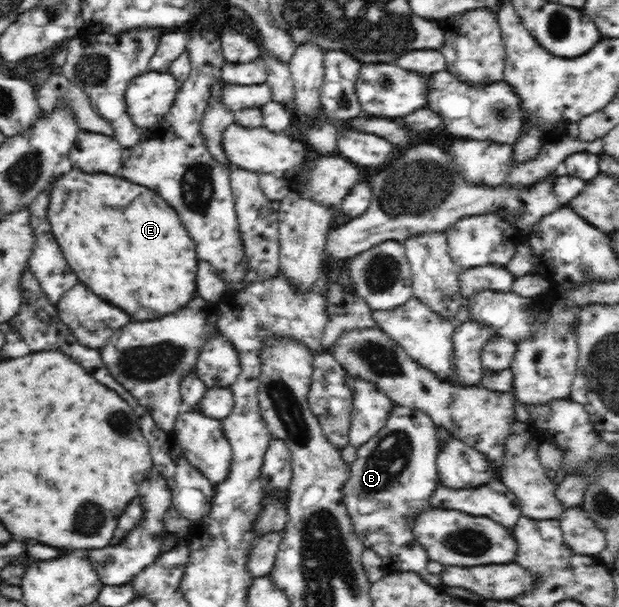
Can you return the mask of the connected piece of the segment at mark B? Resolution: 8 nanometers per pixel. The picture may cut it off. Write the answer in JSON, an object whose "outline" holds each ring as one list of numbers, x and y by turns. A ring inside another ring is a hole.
{"outline":[[394,404,386,425,357,448,356,459,349,467,349,479,342,486,344,505,353,517,354,532,363,547,380,556,386,573,417,572,432,585,438,585,440,581,428,573,430,557,414,538,408,519,428,510,428,496,434,493,438,483,437,426,433,418,420,408]]}

